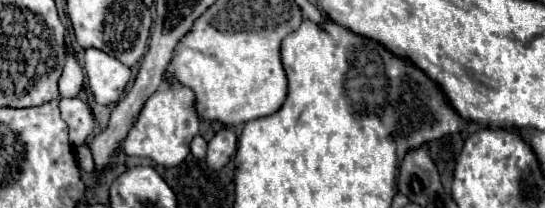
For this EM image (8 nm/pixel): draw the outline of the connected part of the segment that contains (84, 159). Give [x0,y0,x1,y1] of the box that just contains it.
[76,145,94,173]

